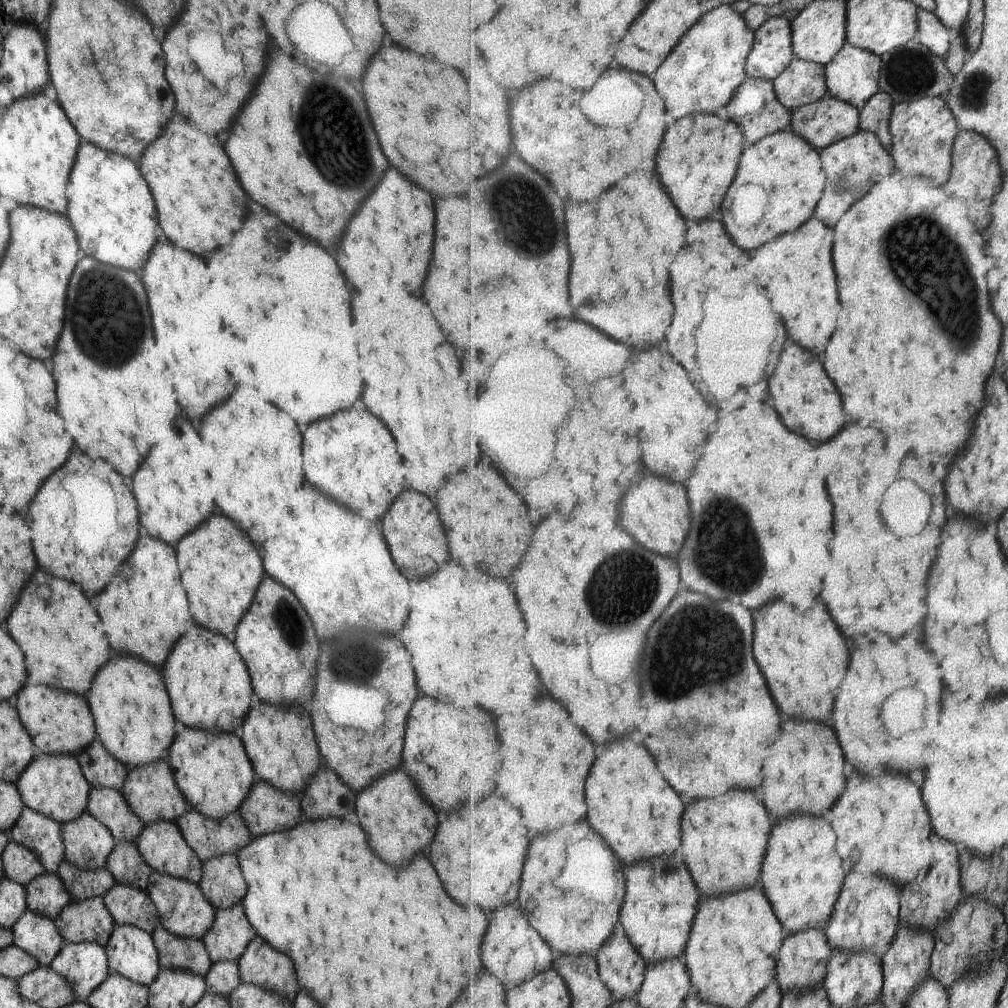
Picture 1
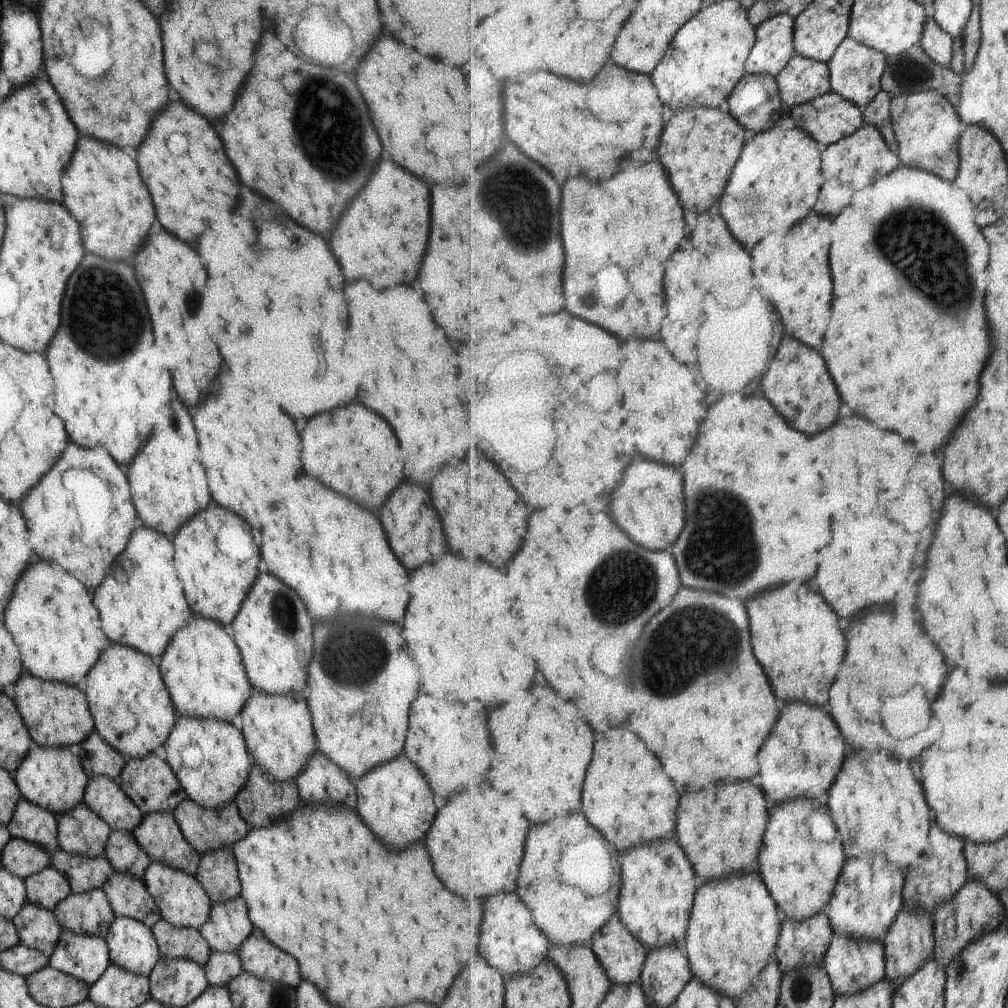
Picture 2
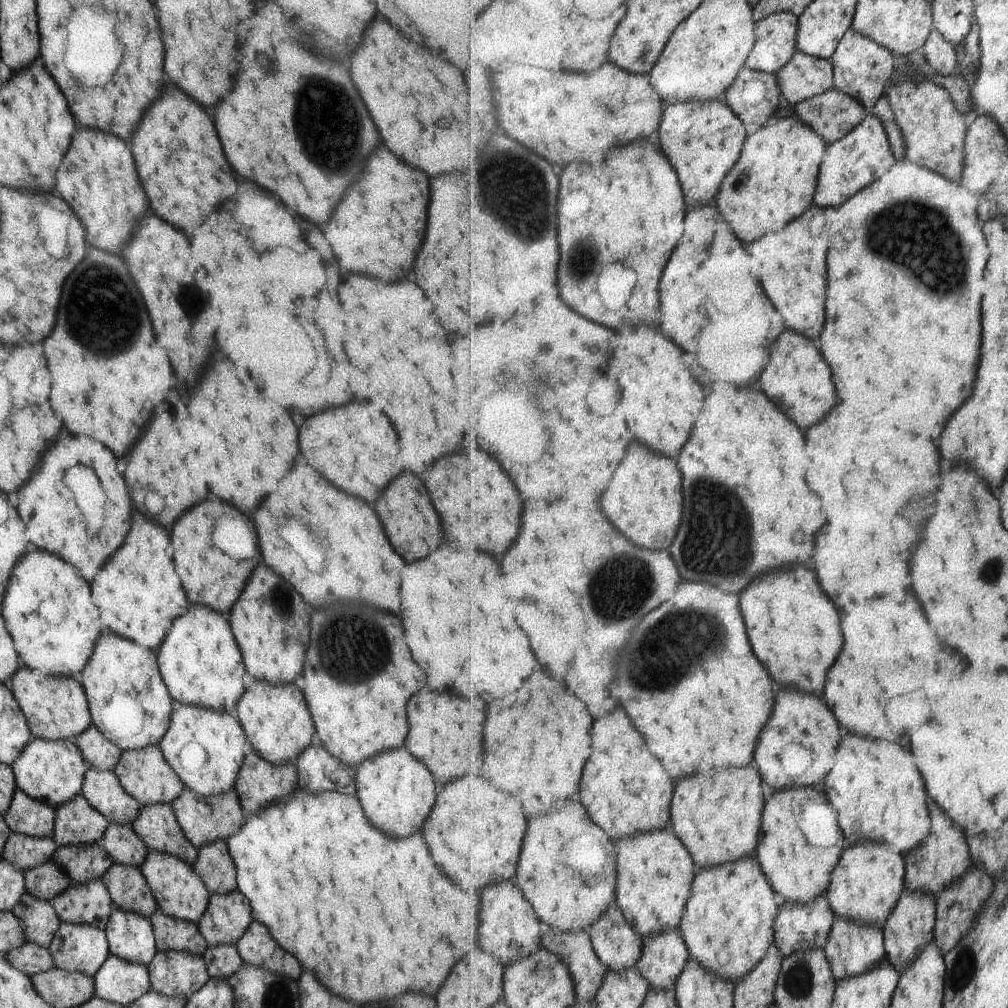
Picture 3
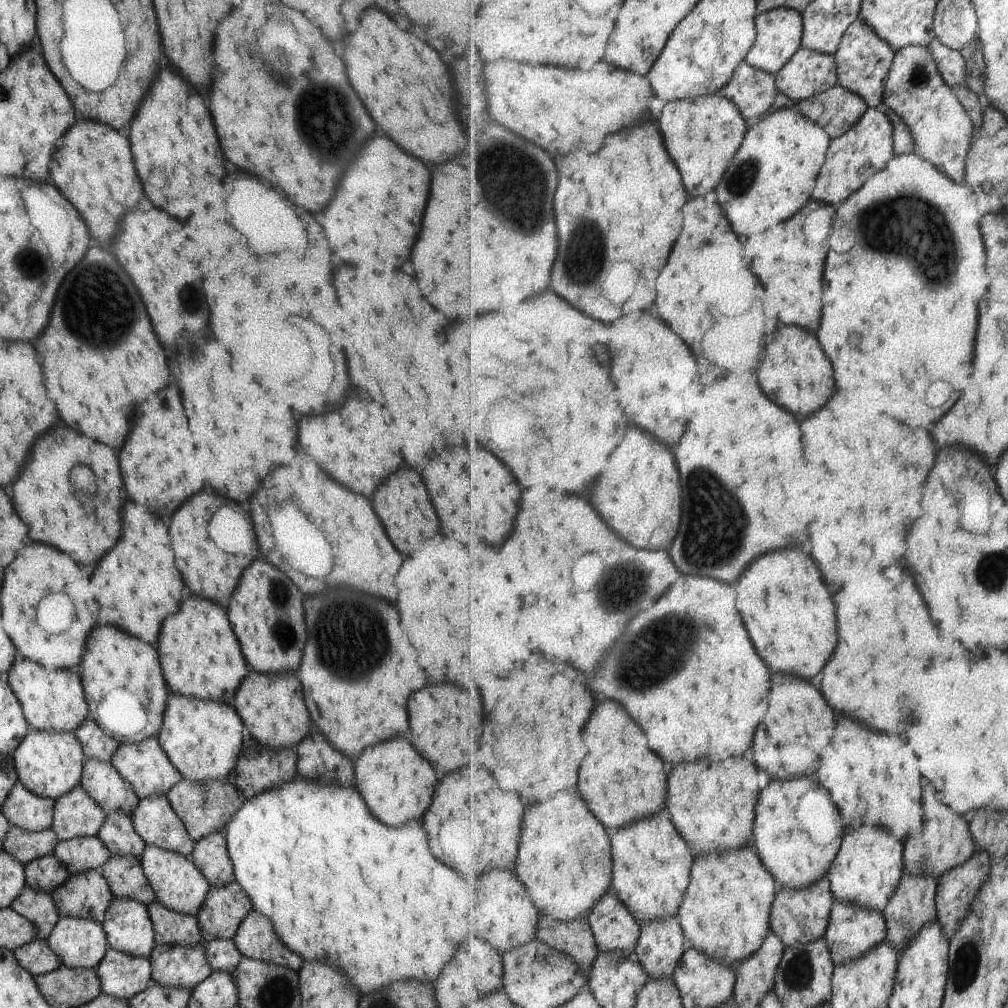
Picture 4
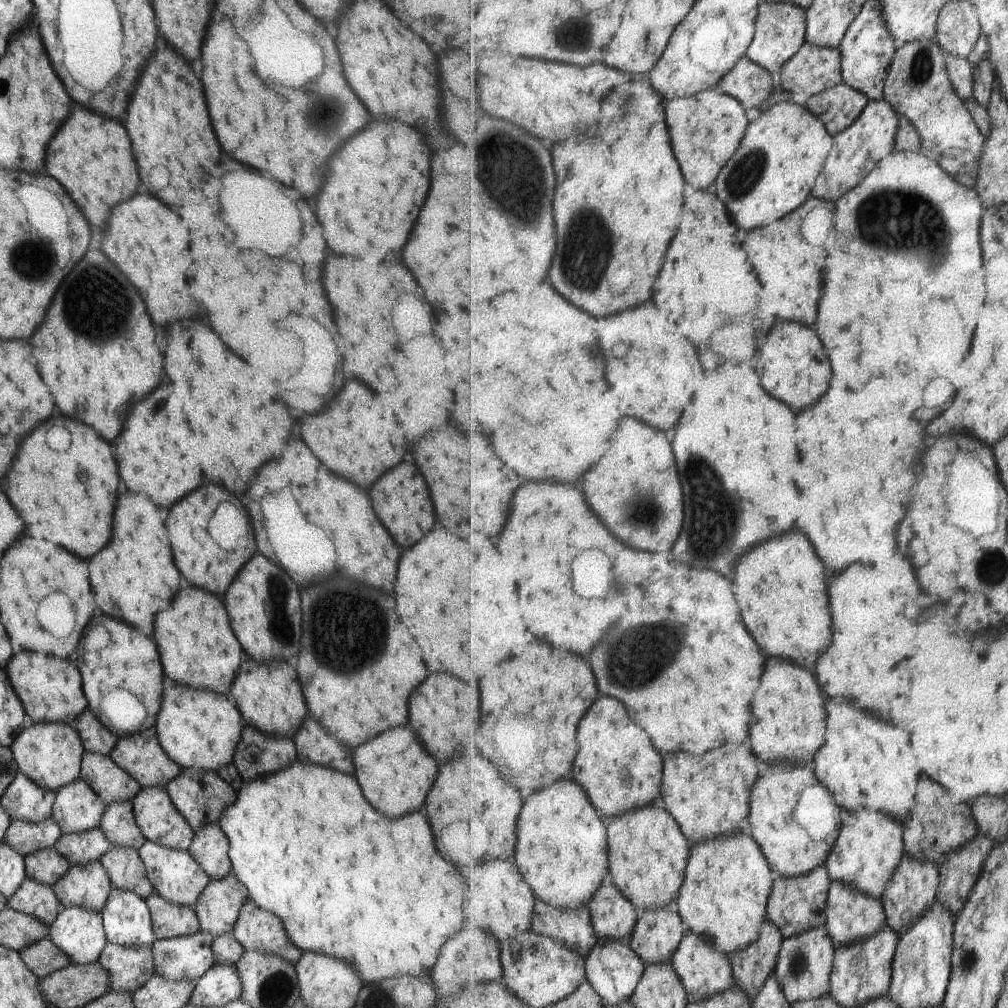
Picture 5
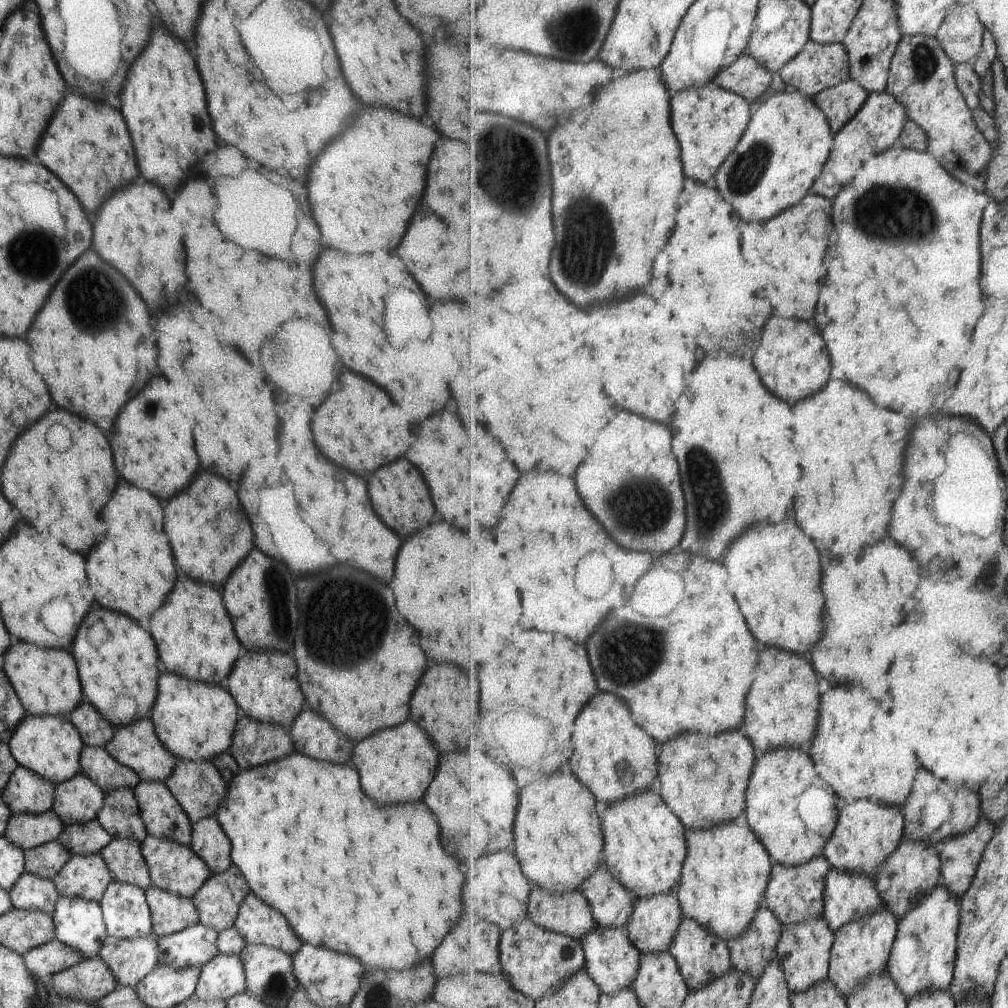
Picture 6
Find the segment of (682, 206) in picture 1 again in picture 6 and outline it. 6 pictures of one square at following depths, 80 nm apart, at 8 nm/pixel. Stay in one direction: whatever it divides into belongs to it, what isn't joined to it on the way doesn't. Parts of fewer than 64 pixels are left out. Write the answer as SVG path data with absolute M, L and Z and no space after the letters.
M714 80L698 89L676 94L671 99L671 114L673 130L681 142L685 174L699 182L707 182L717 174L721 164L735 152L752 120L751 103L741 95L721 88Z

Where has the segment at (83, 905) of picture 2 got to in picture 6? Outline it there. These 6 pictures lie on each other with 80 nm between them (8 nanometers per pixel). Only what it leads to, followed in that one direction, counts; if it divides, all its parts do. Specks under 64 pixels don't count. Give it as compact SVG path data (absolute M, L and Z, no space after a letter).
M95 853L94 855L70 855L69 860L51 880L59 897L75 897L86 901L99 902L111 879L112 875L105 861L99 853Z

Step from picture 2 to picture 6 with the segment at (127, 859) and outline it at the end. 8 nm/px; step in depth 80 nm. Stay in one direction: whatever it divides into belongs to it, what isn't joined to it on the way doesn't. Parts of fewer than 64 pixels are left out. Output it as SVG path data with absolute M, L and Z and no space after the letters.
M128 787L103 793L103 806L97 811L96 819L111 838L132 839L141 844L148 835L133 791Z

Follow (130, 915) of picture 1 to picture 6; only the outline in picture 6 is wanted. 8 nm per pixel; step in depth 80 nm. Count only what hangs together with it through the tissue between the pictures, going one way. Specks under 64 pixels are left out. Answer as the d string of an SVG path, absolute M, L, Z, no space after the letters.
M113 837L98 853L105 861L113 879L135 885L143 892L150 886L148 868L138 842Z

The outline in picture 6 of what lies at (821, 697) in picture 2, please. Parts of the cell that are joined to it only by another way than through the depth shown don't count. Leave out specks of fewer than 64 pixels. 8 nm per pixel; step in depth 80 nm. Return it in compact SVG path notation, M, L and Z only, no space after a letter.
M787 520L787 526L769 526L767 522L755 526L745 538L741 538L741 542L737 542L737 546L733 546L733 550L729 550L725 562L731 574L729 590L737 594L741 612L753 634L757 634L757 640L765 646L807 654L823 638L821 556L819 550L815 550L815 542L805 536L795 520Z

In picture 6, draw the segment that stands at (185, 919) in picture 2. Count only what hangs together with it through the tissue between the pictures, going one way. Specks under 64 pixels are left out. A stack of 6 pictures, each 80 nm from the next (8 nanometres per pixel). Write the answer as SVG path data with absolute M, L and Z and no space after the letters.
M147 835L140 844L140 851L148 868L150 884L177 896L191 898L211 874L205 863L188 846L164 838Z

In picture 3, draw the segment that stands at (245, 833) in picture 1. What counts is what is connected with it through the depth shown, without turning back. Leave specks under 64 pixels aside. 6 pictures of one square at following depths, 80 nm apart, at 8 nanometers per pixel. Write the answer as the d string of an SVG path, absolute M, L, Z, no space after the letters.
M183 786L177 798L171 800L170 806L183 835L197 849L207 842L212 842L215 838L227 839L237 830L244 818L239 799L233 788L221 794L213 794L213 796L199 796L199 794L194 794L193 790L189 790L189 786Z

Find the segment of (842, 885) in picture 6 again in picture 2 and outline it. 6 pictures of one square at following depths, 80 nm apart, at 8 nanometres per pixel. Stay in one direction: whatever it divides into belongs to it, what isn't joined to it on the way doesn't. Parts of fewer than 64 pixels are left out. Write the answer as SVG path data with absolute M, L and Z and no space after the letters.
M837 933L825 956L824 969L828 972L836 998L862 993L886 978L884 945L879 941L853 939Z

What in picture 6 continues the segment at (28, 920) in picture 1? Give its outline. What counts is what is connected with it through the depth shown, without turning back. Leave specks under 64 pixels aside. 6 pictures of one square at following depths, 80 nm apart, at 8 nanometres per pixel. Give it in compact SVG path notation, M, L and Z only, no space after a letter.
M23 872L9 890L10 905L14 909L41 911L51 916L58 892L51 879Z

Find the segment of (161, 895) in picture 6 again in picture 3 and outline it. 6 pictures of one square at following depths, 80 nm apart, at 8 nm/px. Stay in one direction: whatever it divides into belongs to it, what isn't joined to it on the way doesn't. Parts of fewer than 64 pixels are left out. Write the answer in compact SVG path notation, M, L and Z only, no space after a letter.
M159 908L149 916L157 951L179 950L200 956L207 948L195 922L172 918L162 914Z

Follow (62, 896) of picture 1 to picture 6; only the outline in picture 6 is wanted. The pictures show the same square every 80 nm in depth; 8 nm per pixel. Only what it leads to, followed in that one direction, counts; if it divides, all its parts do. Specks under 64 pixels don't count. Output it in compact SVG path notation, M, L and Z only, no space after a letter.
M57 839L25 849L23 854L24 872L46 879L52 879L71 855Z

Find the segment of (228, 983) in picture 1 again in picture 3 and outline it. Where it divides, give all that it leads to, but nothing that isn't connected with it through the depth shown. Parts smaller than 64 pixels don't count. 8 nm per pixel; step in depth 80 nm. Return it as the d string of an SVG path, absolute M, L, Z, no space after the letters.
M207 944L200 956L205 962L208 978L226 979L233 972L237 972L242 964L234 944Z

